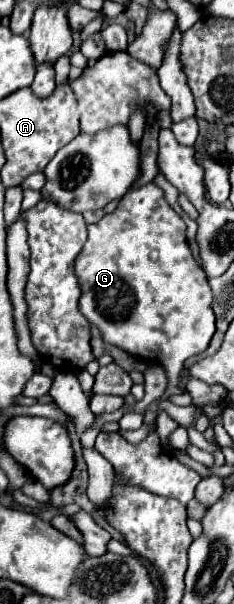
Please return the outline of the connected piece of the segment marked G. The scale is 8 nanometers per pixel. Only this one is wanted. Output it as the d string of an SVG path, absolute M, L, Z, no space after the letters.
M149 182L131 188L119 202L117 210L105 214L97 224L89 226L89 238L75 260L75 272L81 284L81 314L99 328L103 340L137 358L161 364L167 370L167 386L179 388L183 362L205 352L215 332L215 314L211 310L213 294L205 272L195 262L185 242L185 222L171 210L163 198L163 190Z

